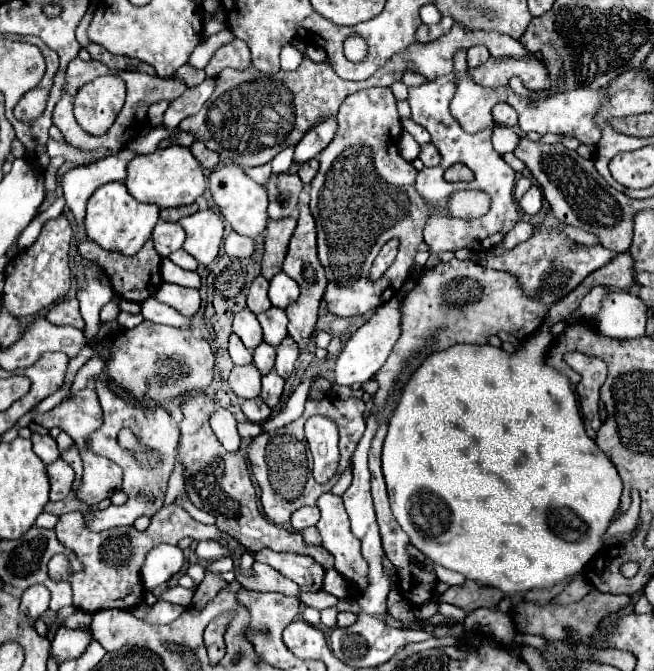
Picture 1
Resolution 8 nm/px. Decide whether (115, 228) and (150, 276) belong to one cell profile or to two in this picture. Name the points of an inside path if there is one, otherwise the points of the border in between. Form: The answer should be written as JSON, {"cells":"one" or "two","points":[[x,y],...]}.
{"cells":"two","points":[[88,239],[97,242],[103,249],[116,251],[126,256],[136,254],[151,239]]}

